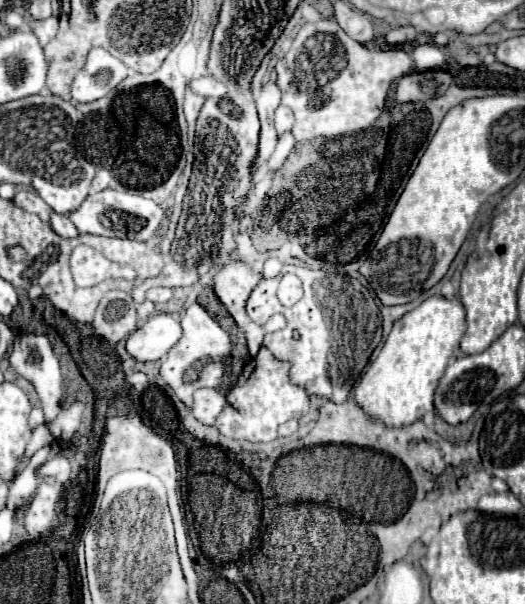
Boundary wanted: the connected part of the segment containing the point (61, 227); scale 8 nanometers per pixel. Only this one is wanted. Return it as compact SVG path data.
M59 213L51 215L51 227L55 233L59 233L61 237L67 237L67 239L75 239L79 235L75 225L65 215L59 215Z

